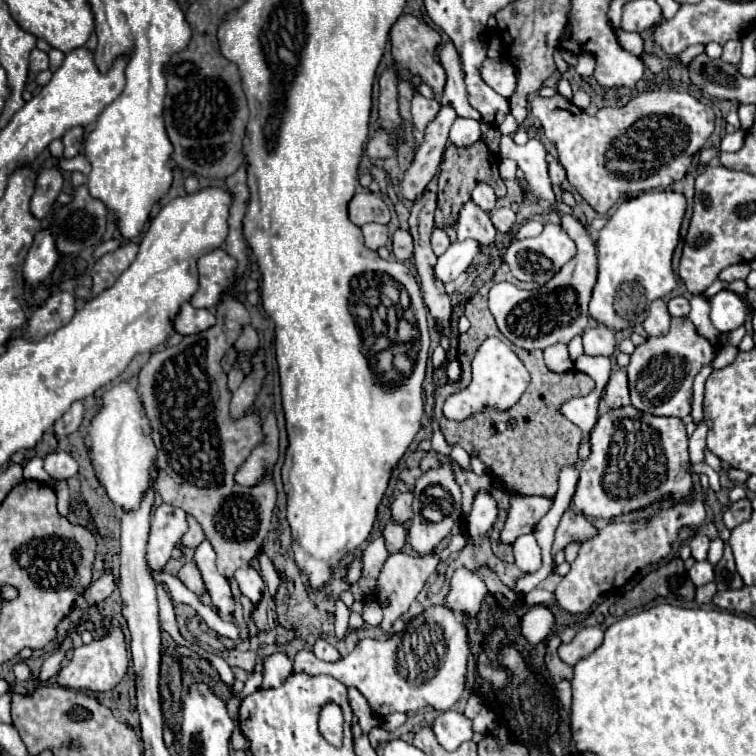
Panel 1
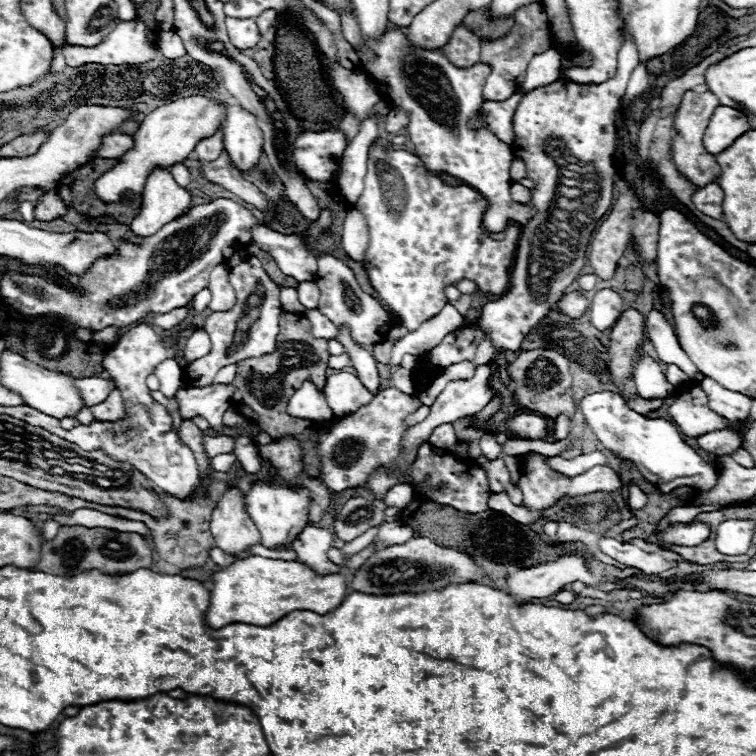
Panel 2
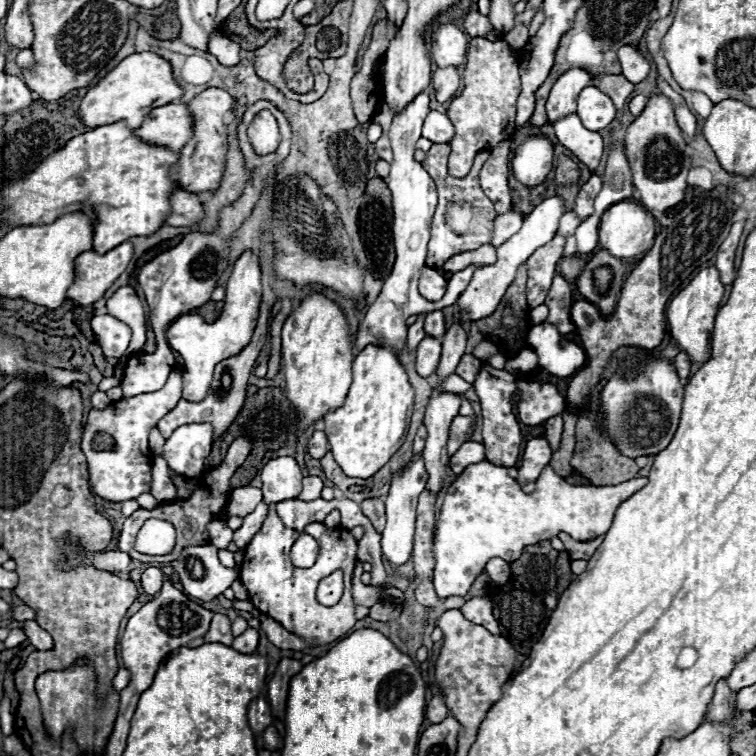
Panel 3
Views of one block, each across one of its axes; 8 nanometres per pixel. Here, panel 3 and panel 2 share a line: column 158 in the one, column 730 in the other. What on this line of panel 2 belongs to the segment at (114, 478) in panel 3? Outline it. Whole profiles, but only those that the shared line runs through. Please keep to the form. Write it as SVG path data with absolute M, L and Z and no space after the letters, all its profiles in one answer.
M702 378L700 386L708 396L708 406L716 414L720 414L728 420L744 420L750 414L752 400L748 396L742 396L740 392L726 390L716 380L710 380L710 378Z

